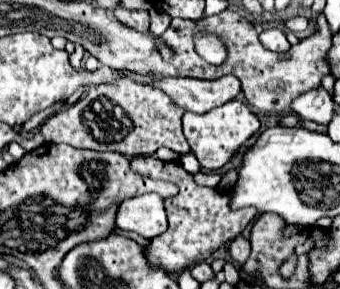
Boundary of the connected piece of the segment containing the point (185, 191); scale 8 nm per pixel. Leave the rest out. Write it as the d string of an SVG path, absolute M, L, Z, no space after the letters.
M152 155L148 157L134 157L132 159L132 169L136 169L140 175L152 177L152 179L162 179L178 185L178 195L172 199L166 199L168 207L168 231L162 233L160 237L154 237L152 243L148 245L148 257L154 261L154 265L160 265L168 273L180 273L190 265L196 265L200 261L206 261L216 249L220 249L226 241L234 239L240 231L248 227L250 221L258 217L258 209L246 207L246 209L230 209L230 191L222 189L210 189L210 187L200 187L194 183L194 177L184 171L180 163L166 163L160 161Z

